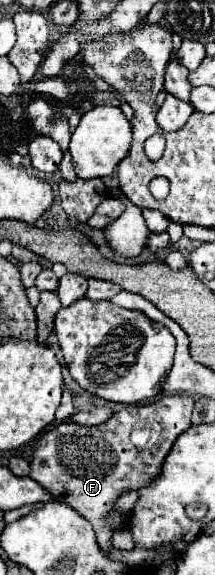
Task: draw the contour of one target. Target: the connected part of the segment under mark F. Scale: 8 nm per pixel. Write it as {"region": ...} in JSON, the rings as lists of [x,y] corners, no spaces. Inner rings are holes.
{"region":[[[165,396],[153,404],[129,404],[97,426],[81,426],[75,422],[57,424],[39,438],[29,478],[39,482],[55,500],[81,512],[91,522],[99,546],[111,548],[109,538],[113,532],[103,524],[103,516],[113,510],[113,502],[121,492],[137,490],[159,474],[173,442],[191,426],[193,402],[191,396]],[[139,424],[141,430],[147,430],[147,444],[141,448],[131,442],[131,432]]]}

